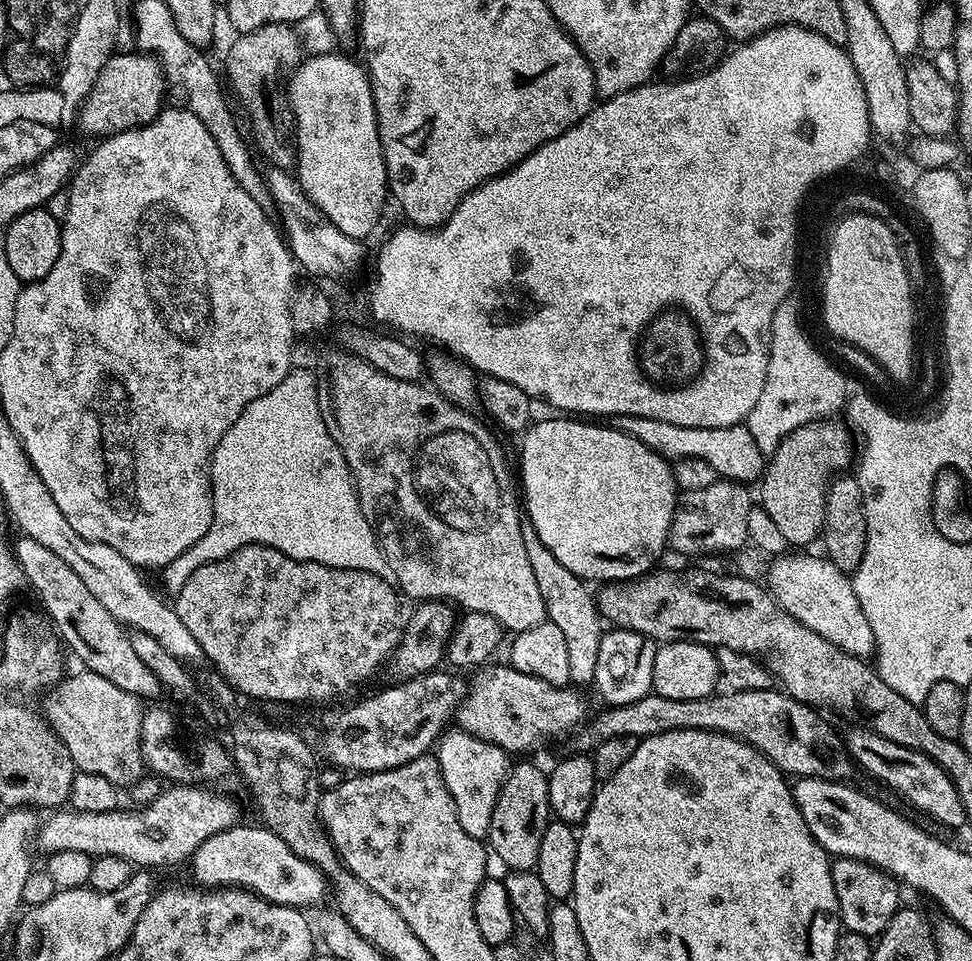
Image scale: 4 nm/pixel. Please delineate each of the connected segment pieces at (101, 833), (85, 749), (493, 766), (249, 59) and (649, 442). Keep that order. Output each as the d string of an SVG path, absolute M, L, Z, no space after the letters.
M177 784L165 787L164 792L156 801L144 807L137 807L130 812L117 810L114 812L77 812L75 810L56 810L52 816L43 821L38 833L38 848L44 854L51 854L58 850L82 850L87 856L117 856L129 860L133 866L140 870L157 870L168 868L171 864L180 864L191 861L193 854L214 834L232 828L241 819L236 804L228 796L219 796L211 792L211 787L194 784Z
M80 670L77 676L69 675L51 689L52 692L44 700L42 715L48 721L54 734L70 750L70 758L74 758L77 769L90 774L102 774L109 782L114 782L121 790L128 790L145 775L146 765L142 754L142 718L146 711L142 700L120 690L113 682L87 670Z
M448 730L435 745L434 755L442 770L442 782L446 782L450 798L454 798L462 830L466 830L466 834L470 834L475 840L483 841L490 830L490 818L494 818L498 794L508 776L509 753L469 732Z
M267 24L266 26L262 26L258 30L250 30L249 32L239 33L235 37L237 40L233 42L232 45L228 48L228 80L227 83L230 85L232 83L232 88L236 91L236 96L240 99L240 104L244 107L244 112L248 115L248 120L252 123L252 136L251 139L254 141L254 148L257 153L260 152L265 156L269 161L267 162L269 165L282 168L285 170L291 169L293 165L296 163L296 141L294 139L294 121L292 119L292 104L288 101L288 85L292 78L292 73L296 71L300 66L300 62L302 59L302 45L300 43L300 36L295 30L295 27L291 24Z
M613 416L610 424L619 432L630 434L630 438L638 438L638 442L642 442L642 446L650 446L650 450L654 450L654 454L663 456L669 462L701 460L708 463L709 466L714 466L717 477L735 480L737 484L745 486L751 485L751 480L759 481L764 475L766 454L762 450L758 450L747 423L695 428L694 426L674 426L674 422L662 422L658 418Z

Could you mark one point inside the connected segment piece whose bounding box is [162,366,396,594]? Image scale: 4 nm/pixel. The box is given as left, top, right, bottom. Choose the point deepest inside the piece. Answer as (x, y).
(278, 479)

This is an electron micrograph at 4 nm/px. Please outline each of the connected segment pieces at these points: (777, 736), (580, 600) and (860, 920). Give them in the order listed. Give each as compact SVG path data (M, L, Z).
M775 687L766 690L742 690L741 692L721 691L706 698L690 698L689 700L679 700L678 698L662 698L655 694L649 694L638 698L638 702L633 704L617 704L603 709L605 712L598 716L593 715L575 733L575 751L580 754L591 753L593 748L610 738L619 736L635 736L643 738L646 736L657 736L666 734L670 730L706 730L707 732L721 732L727 736L738 738L746 742L754 750L761 752L781 772L792 778L802 776L817 776L823 780L839 780L841 782L851 781L853 778L854 761L845 747L842 736L835 732L822 717L817 709L811 704L803 704L789 696L783 690Z
M521 523L522 542L526 546L526 558L530 562L530 570L534 570L534 579L538 582L538 590L542 594L542 602L546 606L547 623L558 626L562 630L562 639L566 641L566 655L570 666L570 681L573 685L591 685L598 670L598 646L602 646L602 638L606 631L598 607L597 597L591 592L589 585L581 577L576 576L546 546L533 530L531 524Z
M845 856L832 860L834 894L838 894L840 923L847 931L869 938L879 937L886 930L890 918L901 907L901 885L888 873Z

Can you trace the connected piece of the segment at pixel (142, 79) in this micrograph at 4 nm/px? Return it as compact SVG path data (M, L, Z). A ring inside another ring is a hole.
M120 50L102 66L90 94L78 109L78 128L88 136L122 134L154 122L165 107L164 71L155 56L139 50Z

